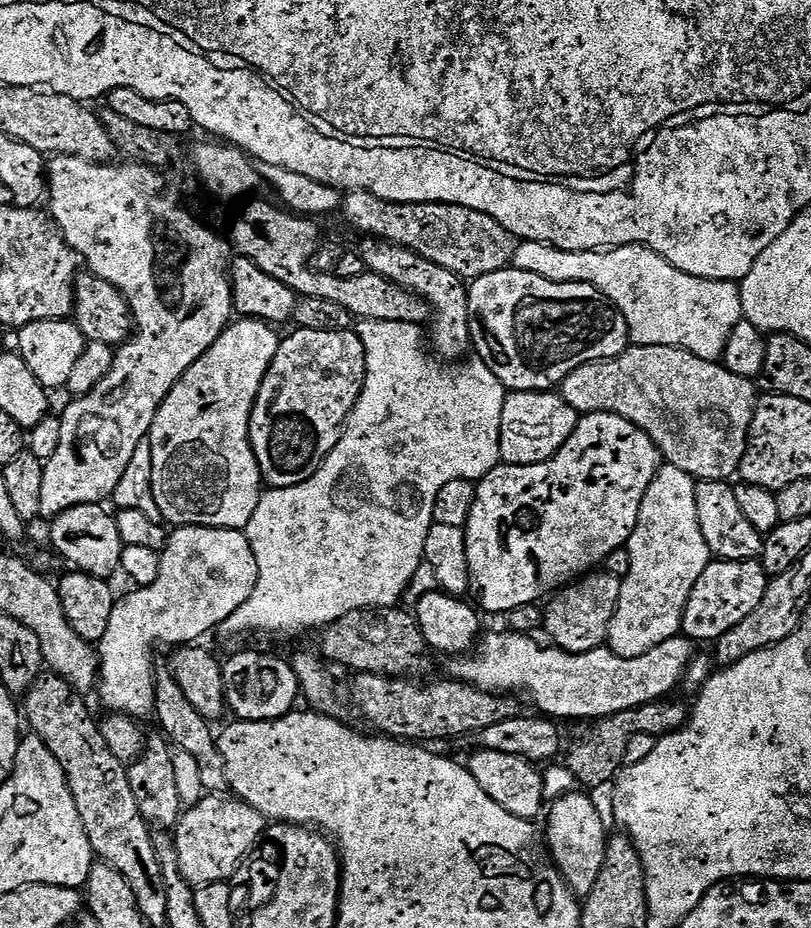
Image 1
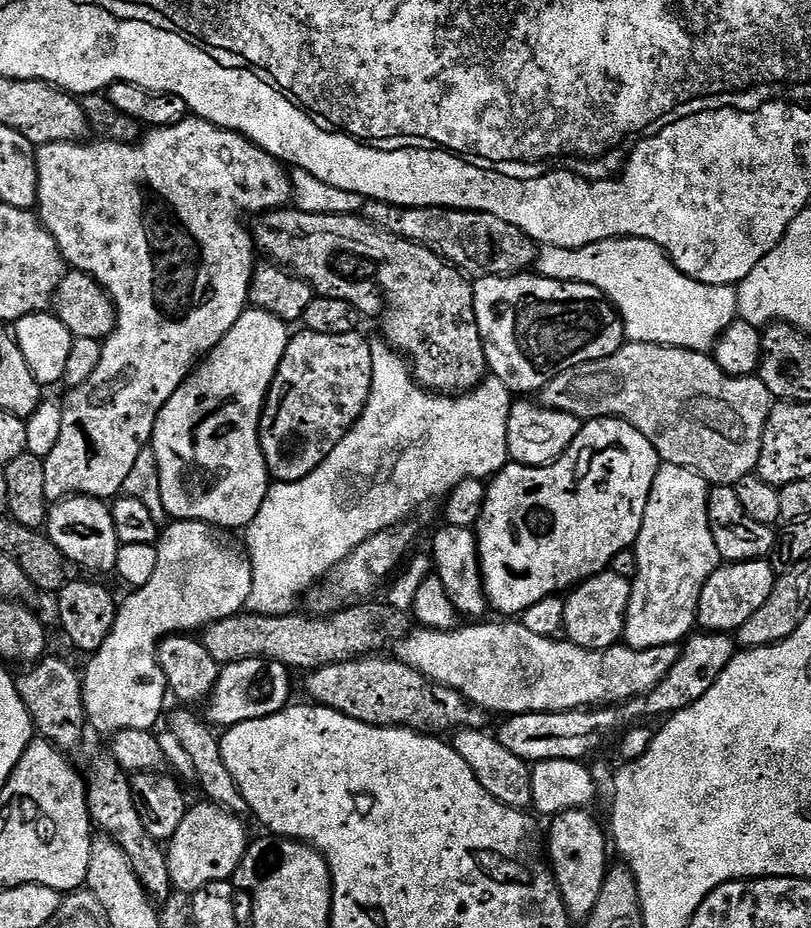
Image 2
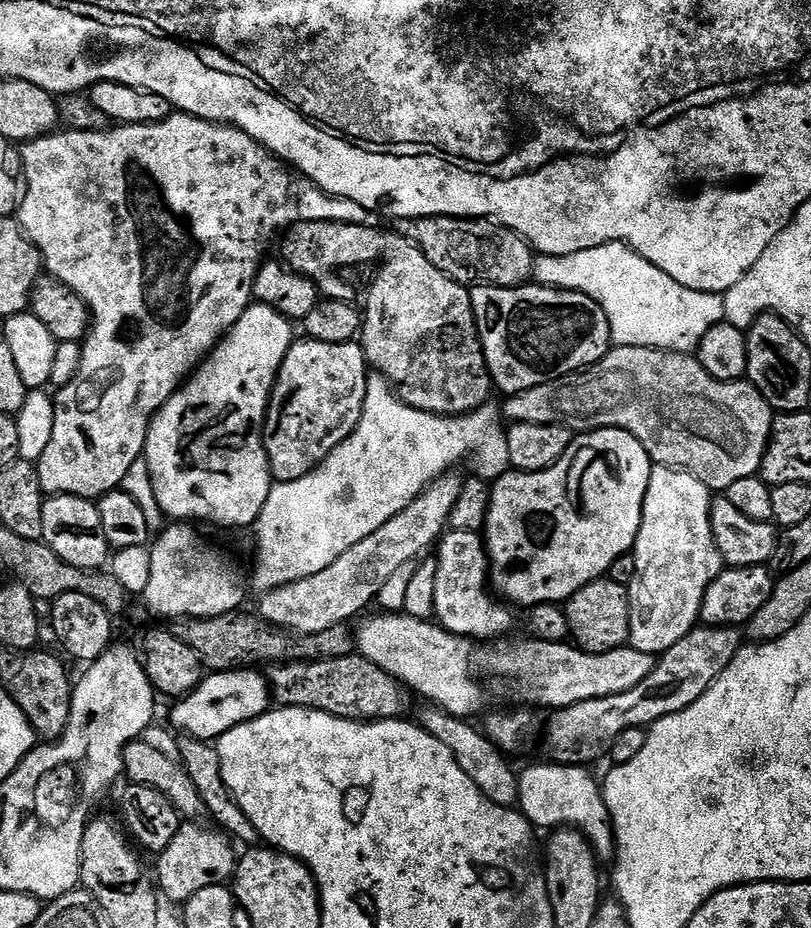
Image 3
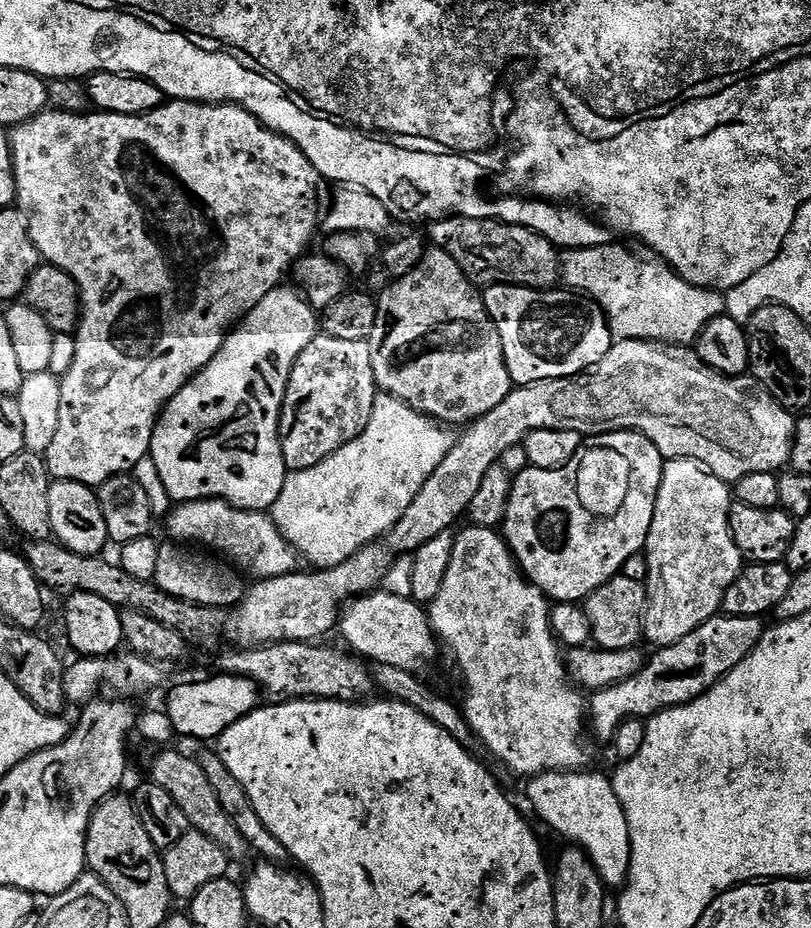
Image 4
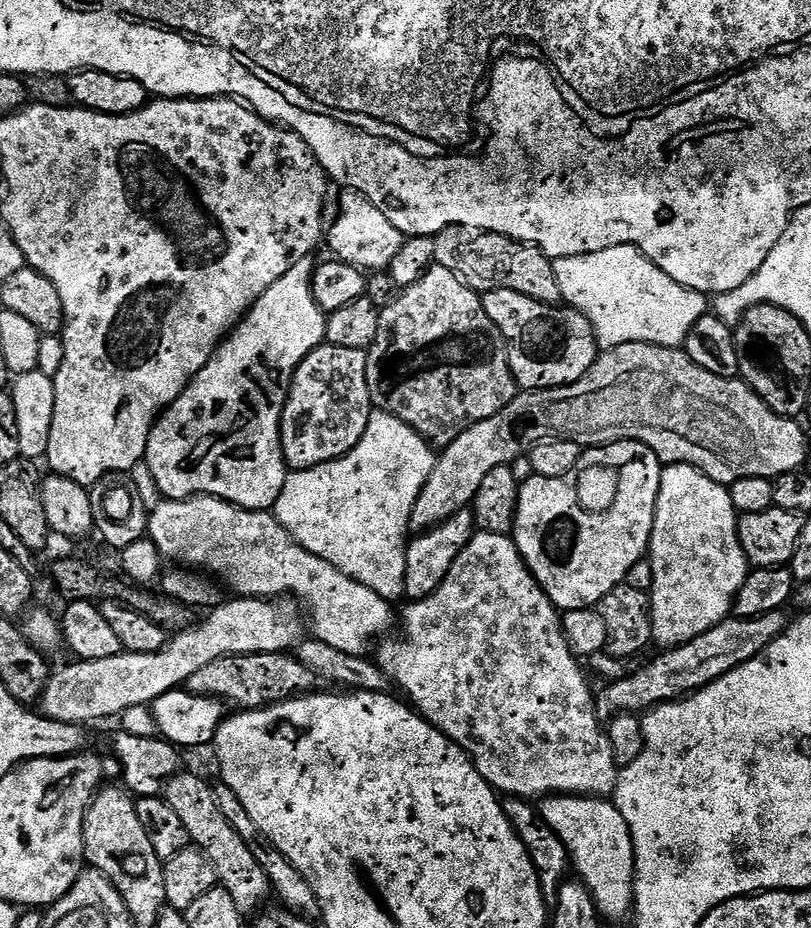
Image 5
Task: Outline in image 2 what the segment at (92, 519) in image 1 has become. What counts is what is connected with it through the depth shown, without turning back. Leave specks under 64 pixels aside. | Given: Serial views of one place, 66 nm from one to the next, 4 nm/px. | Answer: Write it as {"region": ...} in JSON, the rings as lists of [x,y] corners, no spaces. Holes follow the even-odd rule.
{"region":[[[65,496],[55,501],[48,509],[46,535],[77,569],[89,568],[92,572],[109,573],[115,569],[120,539],[118,534],[114,534],[111,507],[95,496]]]}

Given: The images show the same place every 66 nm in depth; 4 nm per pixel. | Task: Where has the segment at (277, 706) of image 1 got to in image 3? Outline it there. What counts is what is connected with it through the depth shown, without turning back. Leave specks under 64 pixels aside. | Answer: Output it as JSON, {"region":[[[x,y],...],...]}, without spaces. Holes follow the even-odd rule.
{"region":[[[241,666],[205,675],[194,691],[173,703],[171,727],[197,740],[215,742],[234,726],[258,718],[274,704],[269,677],[260,672],[252,666]]]}

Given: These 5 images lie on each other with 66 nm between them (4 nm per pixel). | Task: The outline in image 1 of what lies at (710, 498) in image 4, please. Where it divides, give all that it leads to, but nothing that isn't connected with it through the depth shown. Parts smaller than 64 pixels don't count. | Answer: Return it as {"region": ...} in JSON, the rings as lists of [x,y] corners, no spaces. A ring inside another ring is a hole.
{"region":[[[665,463],[656,471],[654,482],[650,482],[642,498],[638,522],[626,545],[630,554],[630,572],[620,581],[618,606],[610,622],[606,641],[615,656],[638,658],[654,650],[654,646],[662,646],[662,642],[681,635],[690,590],[694,590],[694,582],[702,578],[702,570],[706,570],[706,566],[714,559],[712,551],[706,546],[706,538],[702,538],[702,526],[698,526],[696,486],[697,481],[686,474],[686,470],[678,470],[678,466]]]}

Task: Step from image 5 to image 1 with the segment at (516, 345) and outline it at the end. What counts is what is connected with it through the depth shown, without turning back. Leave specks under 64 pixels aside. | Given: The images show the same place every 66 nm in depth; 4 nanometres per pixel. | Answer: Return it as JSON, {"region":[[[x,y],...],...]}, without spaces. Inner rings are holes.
{"region":[[[509,266],[498,270],[494,274],[486,274],[479,276],[477,280],[471,281],[467,285],[468,290],[468,314],[478,336],[478,348],[480,344],[479,359],[490,366],[490,370],[494,370],[494,374],[504,384],[505,389],[512,392],[551,392],[563,380],[569,376],[574,370],[578,370],[578,366],[589,364],[595,360],[612,360],[616,356],[620,356],[630,347],[630,337],[628,334],[628,323],[622,313],[612,305],[611,300],[607,300],[602,293],[594,286],[589,284],[575,284],[574,282],[554,282],[551,278],[542,278],[537,272],[527,272],[526,270],[518,270],[514,266]]]}

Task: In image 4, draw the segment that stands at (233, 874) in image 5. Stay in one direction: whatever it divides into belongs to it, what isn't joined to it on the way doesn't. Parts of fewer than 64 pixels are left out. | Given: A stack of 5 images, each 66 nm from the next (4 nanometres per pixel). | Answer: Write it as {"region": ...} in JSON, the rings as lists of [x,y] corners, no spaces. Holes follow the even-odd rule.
{"region":[[[160,750],[152,760],[151,783],[162,786],[174,798],[174,802],[184,811],[189,825],[195,831],[206,834],[219,846],[222,851],[235,854],[235,852],[249,851],[248,843],[238,834],[238,826],[222,810],[222,802],[218,802],[218,794],[214,794],[214,786],[210,786],[210,778],[206,778],[206,770],[202,770],[199,759],[183,756],[180,752],[168,752],[172,750]]]}

